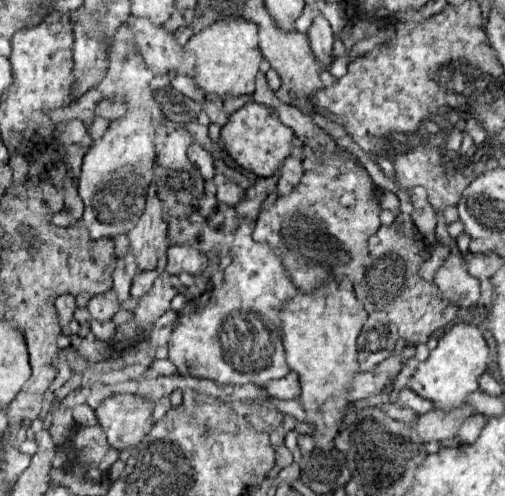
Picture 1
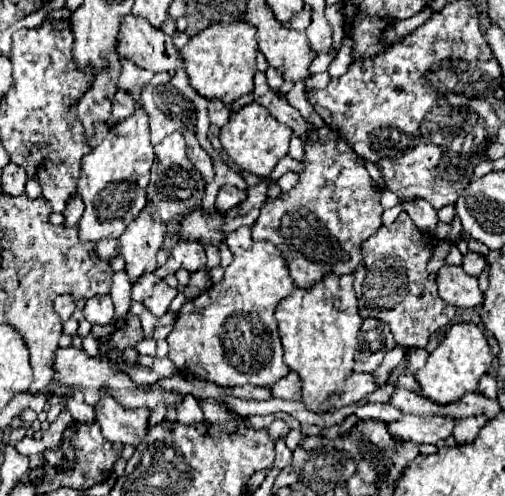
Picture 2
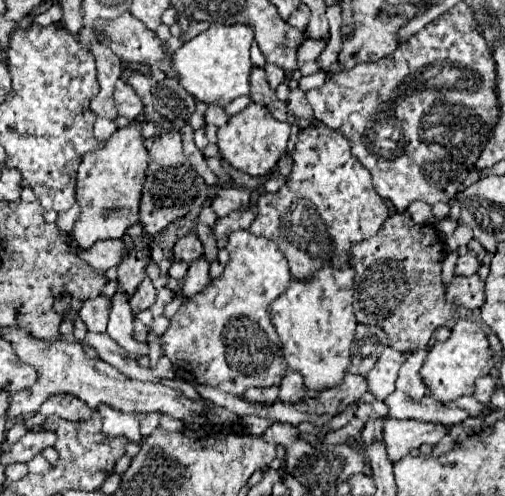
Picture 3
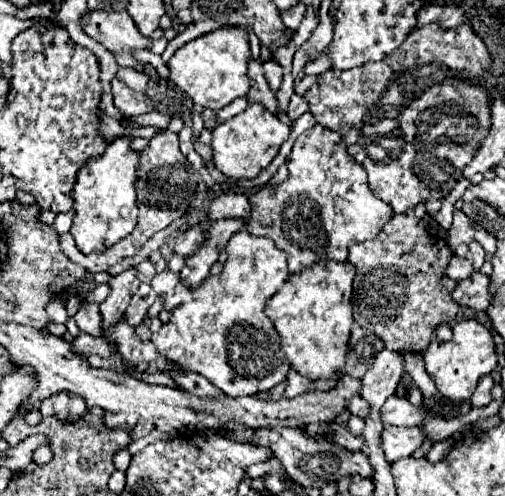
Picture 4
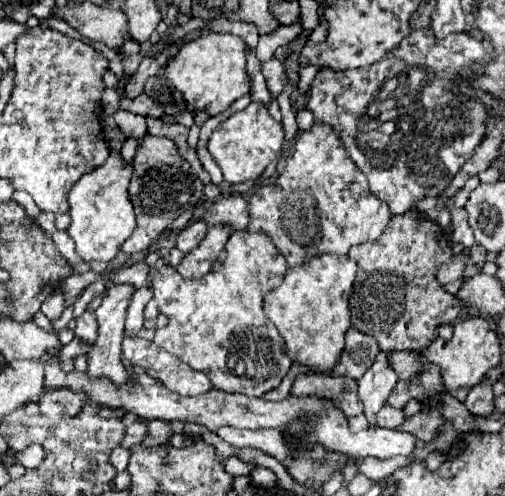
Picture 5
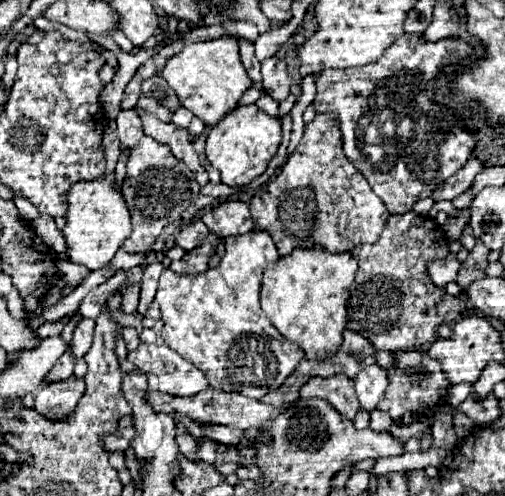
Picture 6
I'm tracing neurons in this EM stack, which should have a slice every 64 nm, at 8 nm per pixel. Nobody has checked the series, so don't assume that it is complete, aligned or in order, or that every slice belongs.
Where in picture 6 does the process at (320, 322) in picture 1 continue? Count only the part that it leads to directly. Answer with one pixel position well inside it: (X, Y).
(305, 296)

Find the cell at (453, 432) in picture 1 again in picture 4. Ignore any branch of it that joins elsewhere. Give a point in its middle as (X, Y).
(399, 442)

